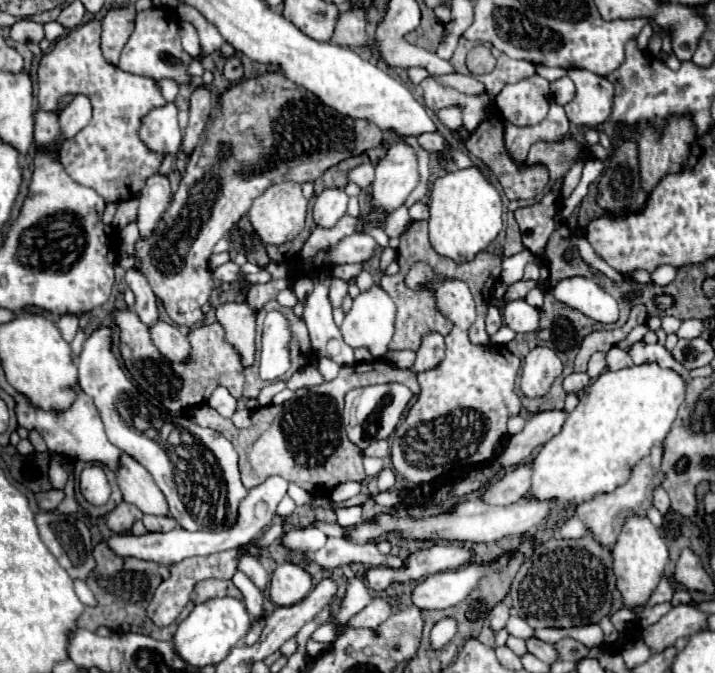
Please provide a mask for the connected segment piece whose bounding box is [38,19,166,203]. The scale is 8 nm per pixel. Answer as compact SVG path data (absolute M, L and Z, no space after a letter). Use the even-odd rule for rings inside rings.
M94 19L58 39L52 51L44 53L40 59L38 105L46 111L58 111L60 97L66 93L86 95L94 109L94 117L88 127L62 143L60 163L64 165L66 173L76 183L98 191L106 203L136 197L146 179L158 171L162 163L162 155L152 155L138 139L140 119L150 109L166 103L158 83L148 77L126 73L108 63L100 51L100 21Z

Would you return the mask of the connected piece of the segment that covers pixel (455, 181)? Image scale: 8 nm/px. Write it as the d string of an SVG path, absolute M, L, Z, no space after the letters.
M456 169L448 171L444 177L436 179L432 191L430 191L430 245L434 251L448 259L458 259L456 263L466 263L474 259L480 251L484 251L502 231L502 199L500 193L484 179L484 175L476 169Z

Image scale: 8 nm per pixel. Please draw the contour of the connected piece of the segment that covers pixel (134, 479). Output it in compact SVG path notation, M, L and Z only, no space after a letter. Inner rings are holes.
M122 455L120 469L116 475L126 503L136 505L146 515L158 515L158 517L170 515L166 497L162 495L160 487L154 483L150 473L130 455Z

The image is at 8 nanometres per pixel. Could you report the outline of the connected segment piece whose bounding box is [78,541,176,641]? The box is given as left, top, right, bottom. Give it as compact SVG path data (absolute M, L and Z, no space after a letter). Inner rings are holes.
M104 541L94 547L94 555L96 555L98 567L90 573L86 583L94 591L94 595L100 595L100 605L86 607L80 621L78 621L78 627L88 629L88 631L96 631L98 627L104 625L104 627L110 627L112 631L118 631L118 633L134 629L136 633L146 633L150 637L170 641L174 637L176 627L160 627L158 629L148 619L148 629L146 629L146 607L148 607L156 587L162 581L162 565L158 565L154 561L142 561L142 559L134 559L134 557L114 555L114 551L110 551L110 547ZM140 599L142 599L142 605L140 605ZM140 609L142 609L142 629L140 629Z

